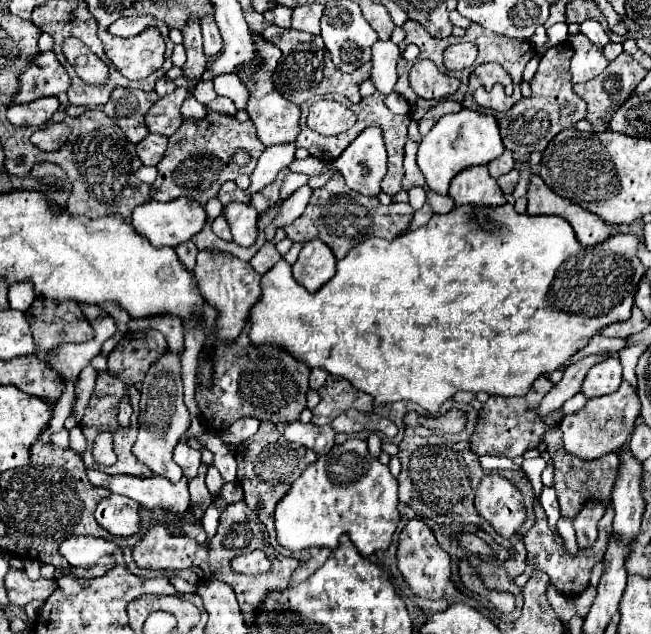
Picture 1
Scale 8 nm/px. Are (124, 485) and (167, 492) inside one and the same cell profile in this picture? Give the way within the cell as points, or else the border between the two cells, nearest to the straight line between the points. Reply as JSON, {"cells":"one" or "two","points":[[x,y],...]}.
{"cells":"one","points":[[146,485]]}

